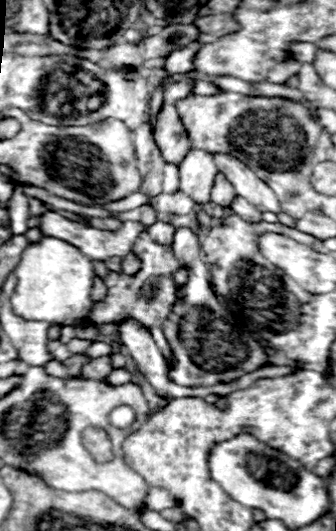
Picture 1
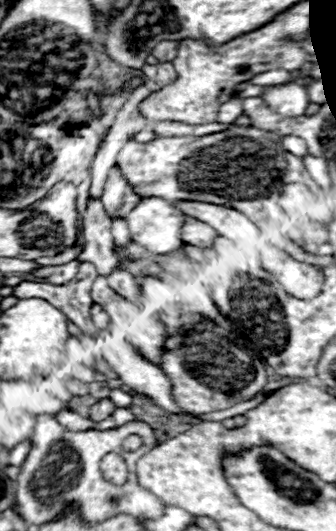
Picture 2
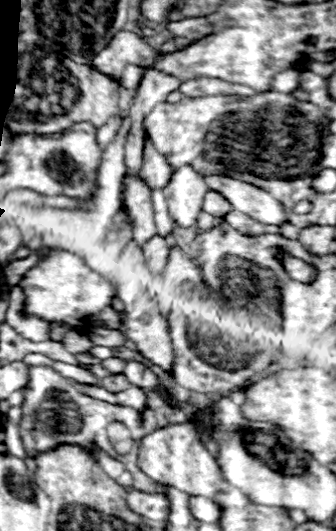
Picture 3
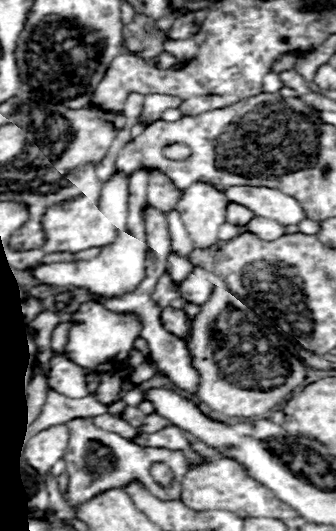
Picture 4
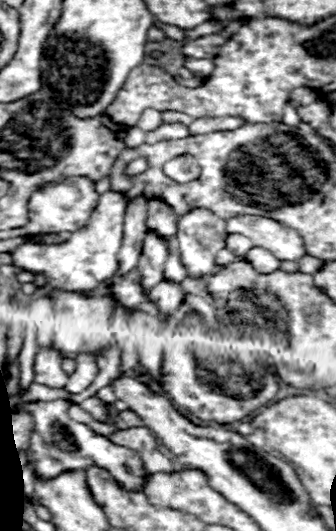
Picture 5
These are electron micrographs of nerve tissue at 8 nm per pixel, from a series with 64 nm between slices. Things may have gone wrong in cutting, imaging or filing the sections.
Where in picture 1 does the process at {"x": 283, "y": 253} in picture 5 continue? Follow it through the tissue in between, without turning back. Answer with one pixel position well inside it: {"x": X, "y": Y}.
{"x": 263, "y": 198}

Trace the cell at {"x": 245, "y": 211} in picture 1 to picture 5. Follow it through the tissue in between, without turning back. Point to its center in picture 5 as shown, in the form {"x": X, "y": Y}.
{"x": 264, "y": 262}

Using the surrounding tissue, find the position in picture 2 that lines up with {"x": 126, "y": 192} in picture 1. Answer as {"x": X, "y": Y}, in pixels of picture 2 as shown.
{"x": 77, "y": 239}

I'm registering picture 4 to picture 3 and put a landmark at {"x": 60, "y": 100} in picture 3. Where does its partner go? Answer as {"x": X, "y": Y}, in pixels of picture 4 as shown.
{"x": 60, "y": 144}

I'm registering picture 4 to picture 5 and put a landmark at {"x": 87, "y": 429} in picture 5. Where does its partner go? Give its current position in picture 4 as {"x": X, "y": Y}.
{"x": 118, "y": 438}

